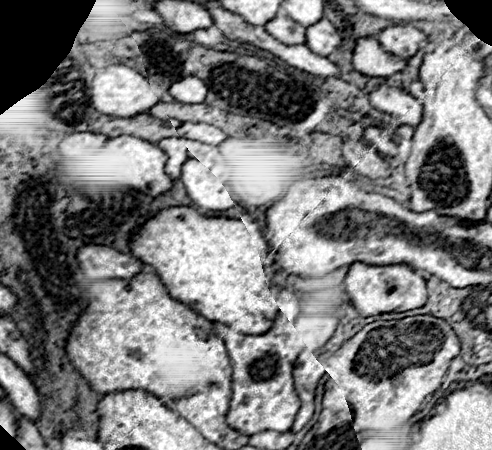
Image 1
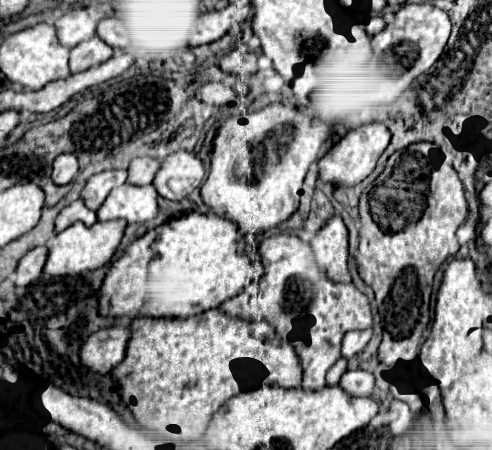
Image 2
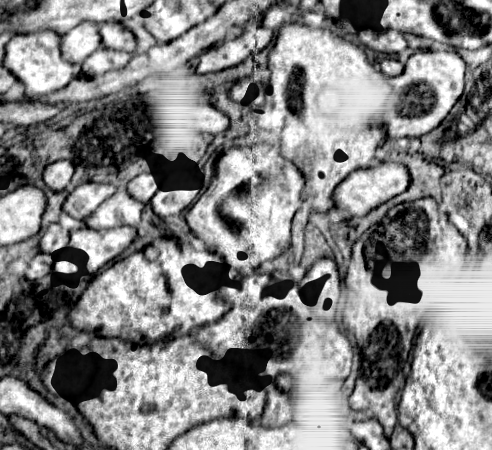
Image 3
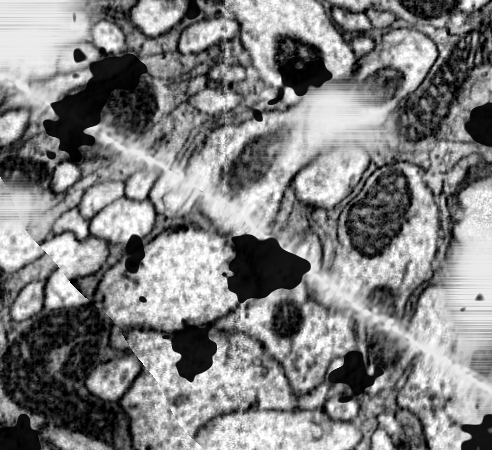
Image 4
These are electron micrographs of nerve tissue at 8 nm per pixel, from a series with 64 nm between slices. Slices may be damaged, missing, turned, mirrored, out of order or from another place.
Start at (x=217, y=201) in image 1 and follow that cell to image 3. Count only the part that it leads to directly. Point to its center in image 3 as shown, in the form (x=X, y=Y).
(x=121, y=210)

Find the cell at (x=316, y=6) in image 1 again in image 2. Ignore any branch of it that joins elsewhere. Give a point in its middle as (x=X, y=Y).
(x=76, y=26)

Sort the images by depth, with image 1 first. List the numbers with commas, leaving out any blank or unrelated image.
1, 4, 2, 3

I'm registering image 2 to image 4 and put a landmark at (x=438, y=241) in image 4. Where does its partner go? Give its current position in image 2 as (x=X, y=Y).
(x=464, y=214)

